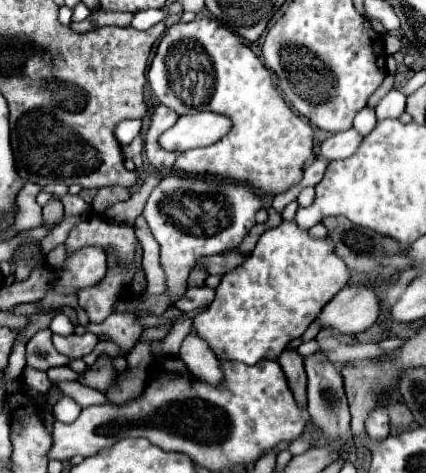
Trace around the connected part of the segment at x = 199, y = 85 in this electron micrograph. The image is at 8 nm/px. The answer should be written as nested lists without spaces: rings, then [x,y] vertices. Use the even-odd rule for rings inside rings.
[[[195,18],[193,22],[179,22],[173,24],[161,38],[155,58],[147,70],[147,80],[161,104],[167,108],[173,108],[179,116],[185,114],[197,114],[201,110],[223,114],[231,120],[231,130],[221,138],[221,142],[215,142],[207,148],[195,148],[179,154],[177,162],[173,164],[173,172],[183,172],[183,176],[195,176],[195,178],[219,178],[219,180],[231,180],[239,184],[247,184],[255,188],[257,192],[265,194],[281,194],[289,188],[297,186],[303,176],[303,164],[313,152],[313,130],[309,122],[299,118],[283,100],[283,96],[277,92],[271,72],[263,66],[263,62],[251,52],[249,46],[241,42],[239,36],[235,36],[231,30],[227,30],[219,20],[215,18]]]

